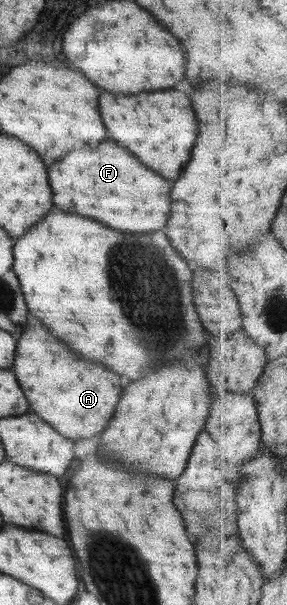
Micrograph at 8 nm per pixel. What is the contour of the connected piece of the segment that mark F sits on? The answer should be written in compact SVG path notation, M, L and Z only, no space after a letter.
M101 142L95 148L75 148L63 160L47 168L53 204L63 212L93 218L119 232L153 232L169 216L169 184L143 168L129 152L113 142Z

